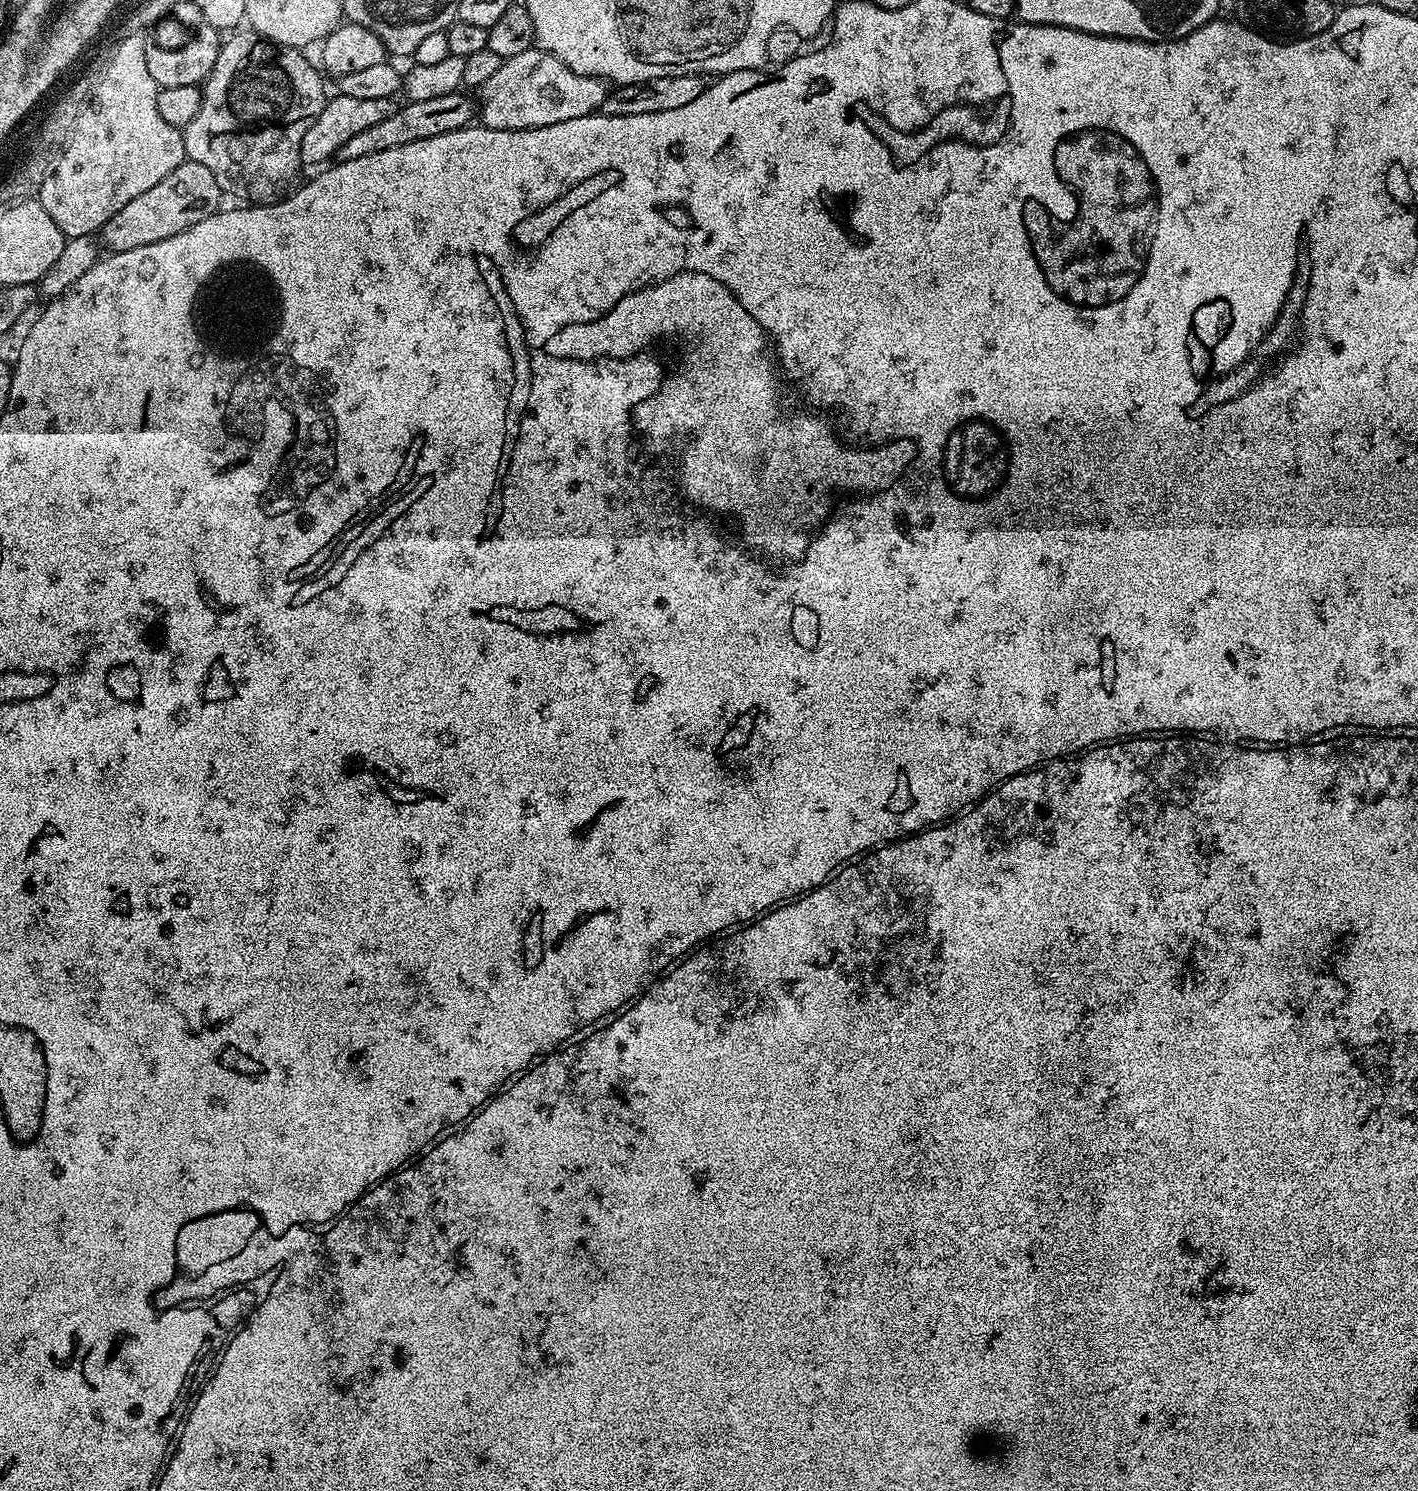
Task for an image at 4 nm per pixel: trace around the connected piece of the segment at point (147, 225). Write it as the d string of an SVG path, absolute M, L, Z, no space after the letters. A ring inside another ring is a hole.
M185 159L162 182L150 186L138 198L130 198L114 218L110 218L103 226L102 237L109 253L134 250L138 246L150 246L154 242L162 242L166 238L174 238L174 234L182 234L182 230L190 230L190 226L198 226L215 212L221 211L222 193L218 182L214 182L214 174L206 170L206 166L198 166L198 162Z

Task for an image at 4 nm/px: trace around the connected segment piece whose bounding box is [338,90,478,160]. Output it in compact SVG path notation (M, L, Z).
M457 90L446 94L442 98L426 98L426 102L408 100L404 105L393 107L392 113L382 122L370 126L354 138L342 142L338 156L340 160L353 160L366 158L366 154L382 154L382 150L394 150L394 146L410 146L410 142L422 142L422 138L434 138L438 134L453 132L459 128L467 128L473 123L478 108L468 96L463 96L463 91Z

